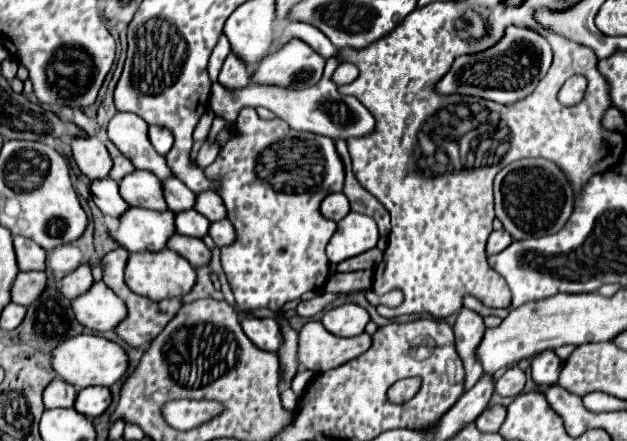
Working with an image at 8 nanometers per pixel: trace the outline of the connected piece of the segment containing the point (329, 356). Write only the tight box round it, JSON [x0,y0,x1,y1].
[298,319,370,373]

